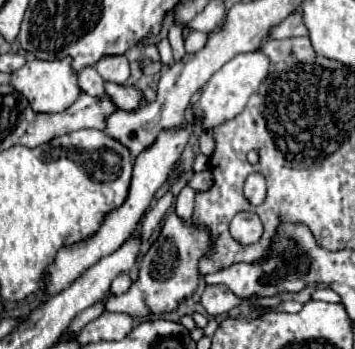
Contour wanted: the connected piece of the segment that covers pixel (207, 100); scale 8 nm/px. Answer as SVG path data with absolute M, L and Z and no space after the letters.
M253 51L253 53L241 53L241 55L233 57L219 71L215 71L215 75L203 87L201 99L199 99L197 121L201 123L201 127L213 129L213 127L219 127L219 125L235 119L235 115L239 115L243 111L249 97L259 89L261 81L267 77L267 69L269 69L267 57L261 51Z

